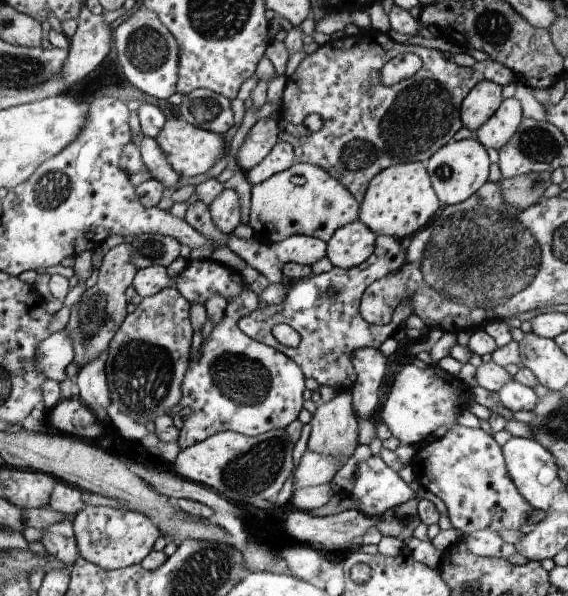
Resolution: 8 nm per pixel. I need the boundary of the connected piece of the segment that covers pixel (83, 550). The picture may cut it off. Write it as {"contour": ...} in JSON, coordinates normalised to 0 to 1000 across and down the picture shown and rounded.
{"contour":[[[190,849],[146,851],[127,871],[137,928],[151,941],[181,956],[206,956],[246,946],[261,933],[278,901],[285,898],[280,883],[245,857],[202,854]]]}

